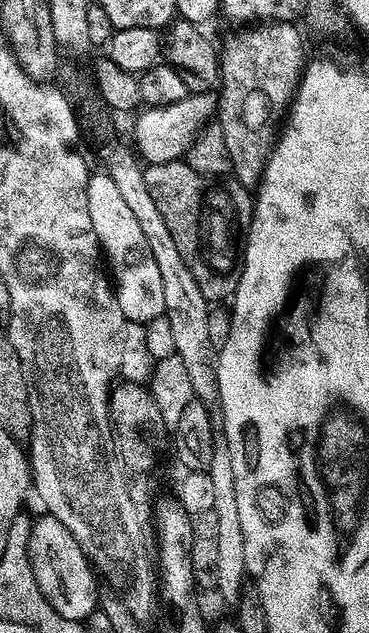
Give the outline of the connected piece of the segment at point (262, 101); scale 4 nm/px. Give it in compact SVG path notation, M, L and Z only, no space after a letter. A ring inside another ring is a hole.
M275 20L241 30L244 31L234 35L219 51L218 121L226 139L226 148L230 151L230 164L235 181L246 187L256 188L259 187L260 177L264 174L264 165L268 163L272 148L276 145L278 127L287 115L293 98L297 97L299 90L296 89L300 86L300 77L303 74L305 77L306 74L306 62L304 66L305 35L299 25Z

